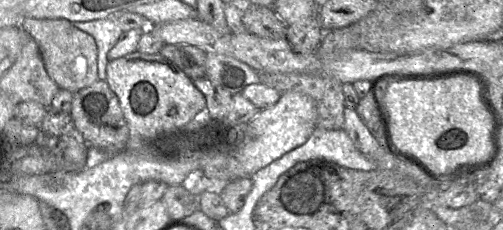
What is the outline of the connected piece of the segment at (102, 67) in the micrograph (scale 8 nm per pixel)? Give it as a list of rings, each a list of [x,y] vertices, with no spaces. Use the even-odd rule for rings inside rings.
[[[109,17],[73,23],[95,38],[98,47],[98,80],[106,80],[108,53],[123,33],[122,28],[116,20]]]

